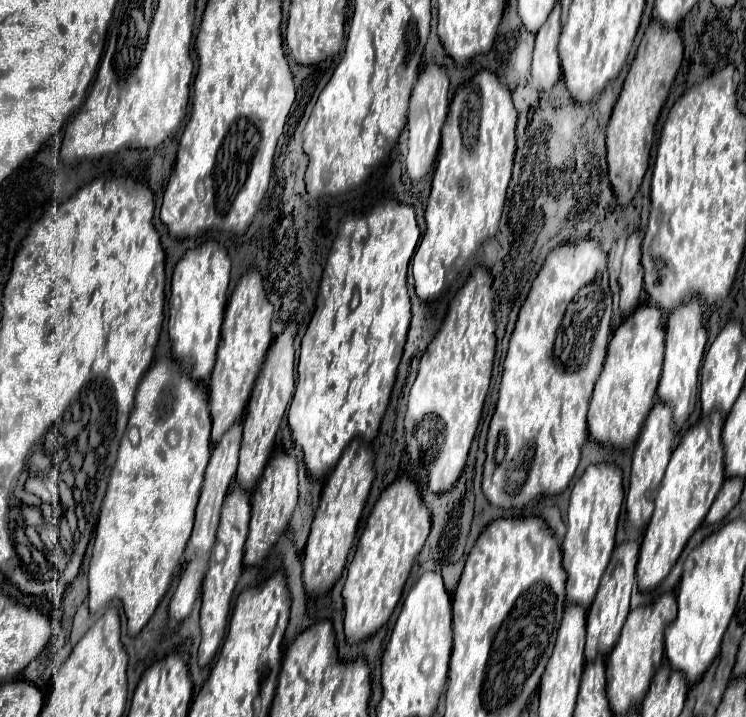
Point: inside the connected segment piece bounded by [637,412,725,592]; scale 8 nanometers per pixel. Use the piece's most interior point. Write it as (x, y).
(695, 474)

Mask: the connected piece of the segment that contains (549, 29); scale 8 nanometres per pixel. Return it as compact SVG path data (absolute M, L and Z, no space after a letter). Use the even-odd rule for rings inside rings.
M555 4L549 20L537 32L535 54L533 54L533 84L539 90L551 90L561 78L561 64L557 54L557 42L561 34L561 6Z

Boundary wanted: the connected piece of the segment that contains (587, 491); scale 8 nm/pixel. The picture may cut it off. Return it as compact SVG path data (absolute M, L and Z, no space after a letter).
M593 464L577 480L571 492L567 534L561 544L563 550L563 568L567 570L567 602L589 608L599 580L611 560L615 548L617 520L623 506L623 476L621 470L613 464Z

